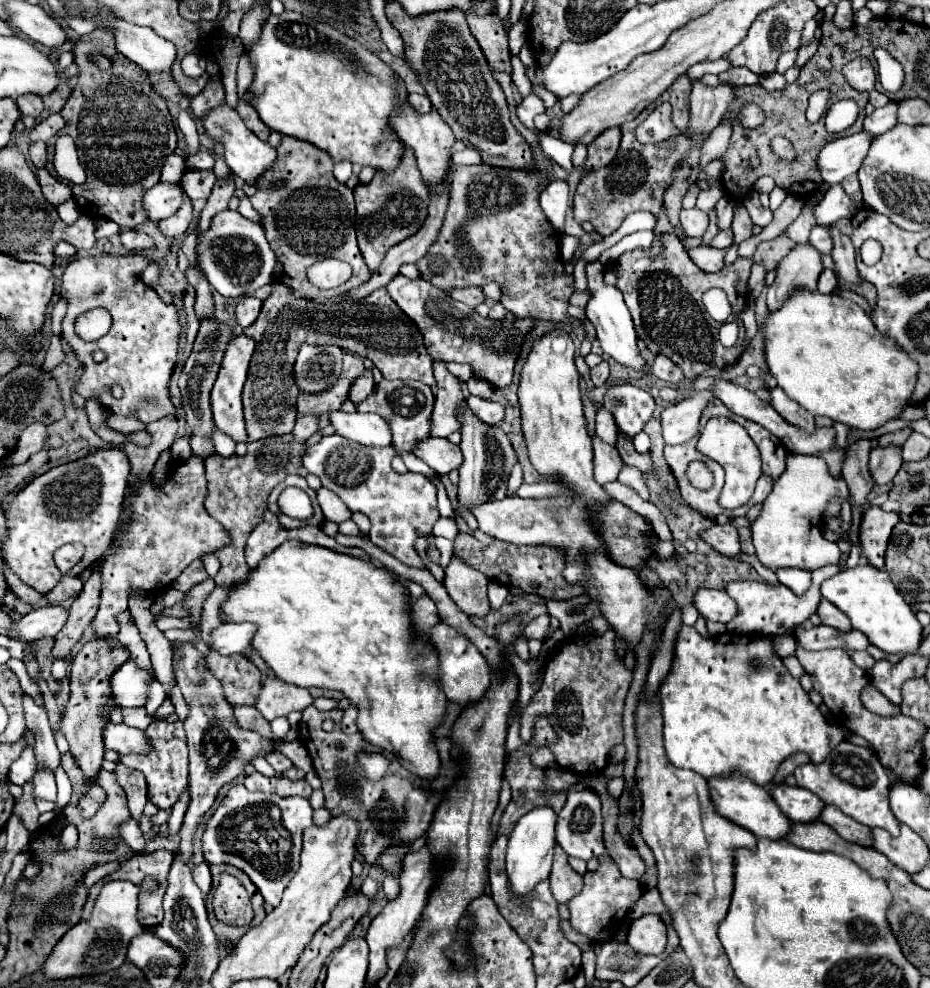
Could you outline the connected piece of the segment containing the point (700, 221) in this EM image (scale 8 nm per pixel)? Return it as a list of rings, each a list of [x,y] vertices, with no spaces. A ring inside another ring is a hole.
[[[691,208],[691,210],[681,210],[681,224],[687,232],[687,236],[695,238],[695,236],[703,236],[709,224],[709,218],[705,212],[701,212],[699,208]]]

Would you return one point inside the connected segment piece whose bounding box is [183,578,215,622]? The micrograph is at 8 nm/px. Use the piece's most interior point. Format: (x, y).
(194, 599)

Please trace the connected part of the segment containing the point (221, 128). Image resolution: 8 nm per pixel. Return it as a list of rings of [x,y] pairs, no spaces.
[[[223,104],[221,108],[215,108],[213,112],[209,112],[205,118],[203,118],[203,128],[205,128],[205,134],[211,138],[211,140],[217,140],[217,142],[223,142],[225,146],[225,160],[227,160],[227,166],[231,168],[231,172],[239,178],[243,178],[247,184],[255,186],[257,180],[273,168],[275,160],[277,160],[277,150],[271,148],[269,144],[265,144],[263,140],[255,138],[255,134],[243,124],[243,120],[239,118],[239,114],[235,110],[231,110],[227,104]]]

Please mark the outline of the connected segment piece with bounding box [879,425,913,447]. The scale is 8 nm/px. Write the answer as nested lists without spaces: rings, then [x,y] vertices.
[[[907,426],[901,430],[897,430],[892,433],[885,434],[879,438],[879,445],[887,446],[893,444],[895,446],[902,447],[907,438],[912,434],[912,426]]]

